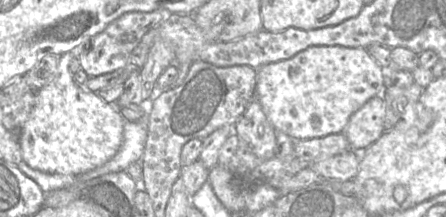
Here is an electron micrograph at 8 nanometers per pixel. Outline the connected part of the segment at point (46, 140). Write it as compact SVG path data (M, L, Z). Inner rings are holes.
M72 52L60 56L57 76L37 91L35 105L21 130L19 144L23 161L45 173L88 172L110 160L122 145L125 120L116 106L73 81L69 65L74 57Z

